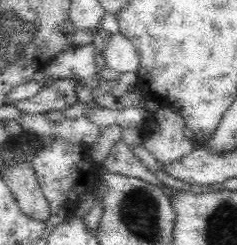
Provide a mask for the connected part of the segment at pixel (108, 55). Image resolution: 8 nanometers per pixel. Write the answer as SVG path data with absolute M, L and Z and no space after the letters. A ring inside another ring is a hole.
M120 32L106 34L108 40L104 44L106 66L120 73L136 72L139 68L139 57L133 43Z

